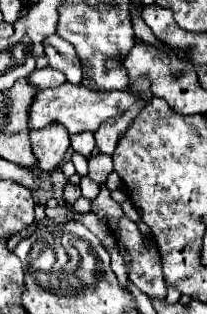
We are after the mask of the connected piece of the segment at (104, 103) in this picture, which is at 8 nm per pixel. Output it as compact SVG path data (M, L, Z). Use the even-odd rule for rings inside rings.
M65 81L63 85L55 87L55 89L43 89L43 91L35 93L33 103L29 107L29 129L37 131L37 129L45 129L47 125L59 123L67 129L69 135L83 133L83 131L95 131L105 119L123 115L135 101L137 101L137 97L129 89L125 89L125 91L91 91L83 85L71 85Z

